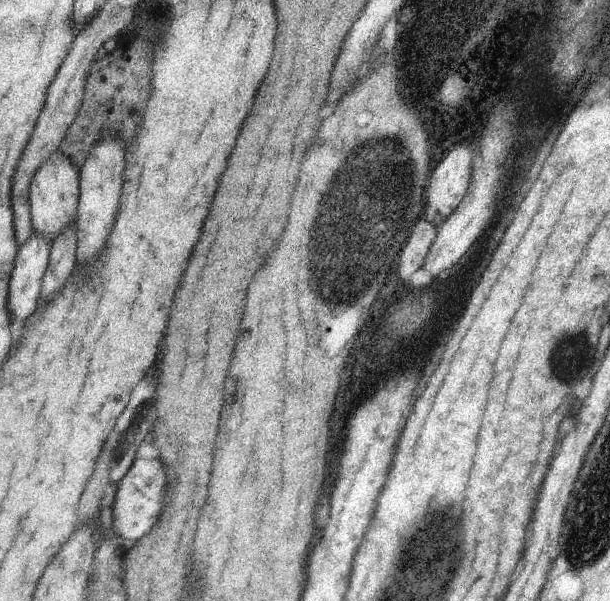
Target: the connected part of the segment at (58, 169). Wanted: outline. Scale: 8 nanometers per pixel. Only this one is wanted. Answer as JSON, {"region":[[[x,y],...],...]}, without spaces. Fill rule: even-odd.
{"region":[[[60,150],[39,170],[41,172],[35,174],[35,180],[29,190],[32,224],[36,232],[53,242],[55,238],[59,238],[59,234],[63,234],[63,230],[67,230],[67,226],[78,224],[79,206],[82,201],[82,175],[71,159],[67,158],[66,154],[61,154]]]}

